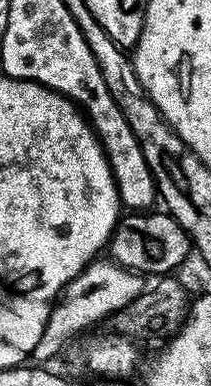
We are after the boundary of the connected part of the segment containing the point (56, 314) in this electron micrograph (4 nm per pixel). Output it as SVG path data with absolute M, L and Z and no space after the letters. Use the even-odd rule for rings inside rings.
M95 259L82 273L75 275L75 279L67 283L64 293L54 304L47 327L32 354L38 362L49 363L47 361L64 347L65 341L71 340L76 333L81 333L100 321L108 322L113 314L131 304L143 291L142 274L133 273L112 259L101 260Z

